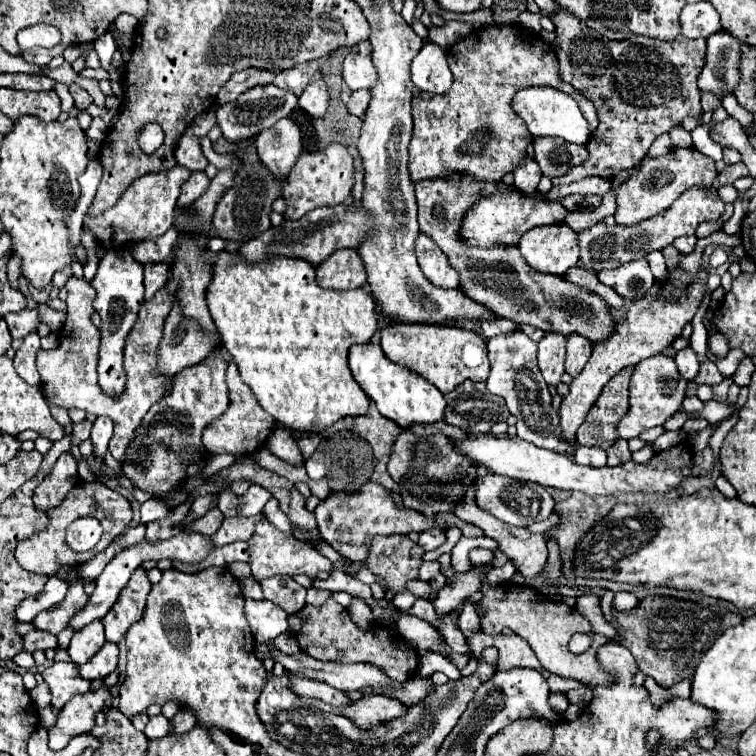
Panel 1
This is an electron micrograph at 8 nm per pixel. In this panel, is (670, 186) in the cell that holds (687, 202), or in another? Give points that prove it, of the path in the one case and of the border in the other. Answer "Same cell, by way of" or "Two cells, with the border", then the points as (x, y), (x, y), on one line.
Two cells, with the border (633, 226), (667, 210), (670, 203), (673, 203), (691, 186), (701, 185), (710, 187), (711, 182), (713, 182), (718, 174), (718, 170)

